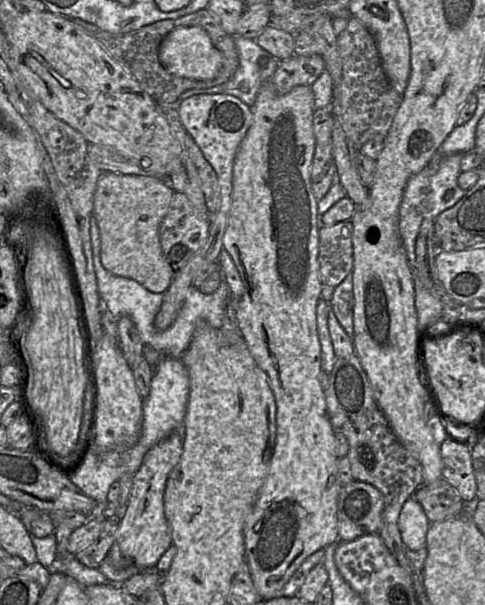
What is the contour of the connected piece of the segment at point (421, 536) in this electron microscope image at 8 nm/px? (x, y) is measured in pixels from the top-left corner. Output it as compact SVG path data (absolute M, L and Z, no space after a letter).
M412 497L404 503L398 519L402 542L410 551L426 546L426 534L430 521L421 505Z

